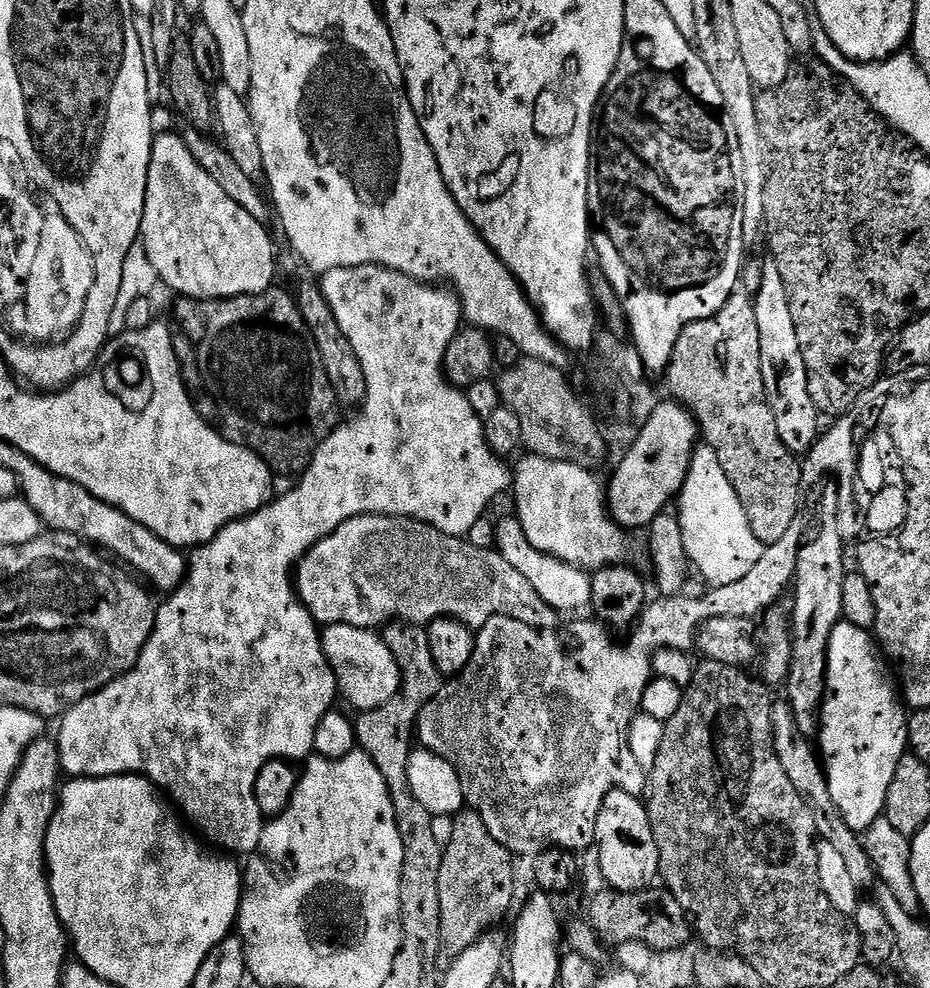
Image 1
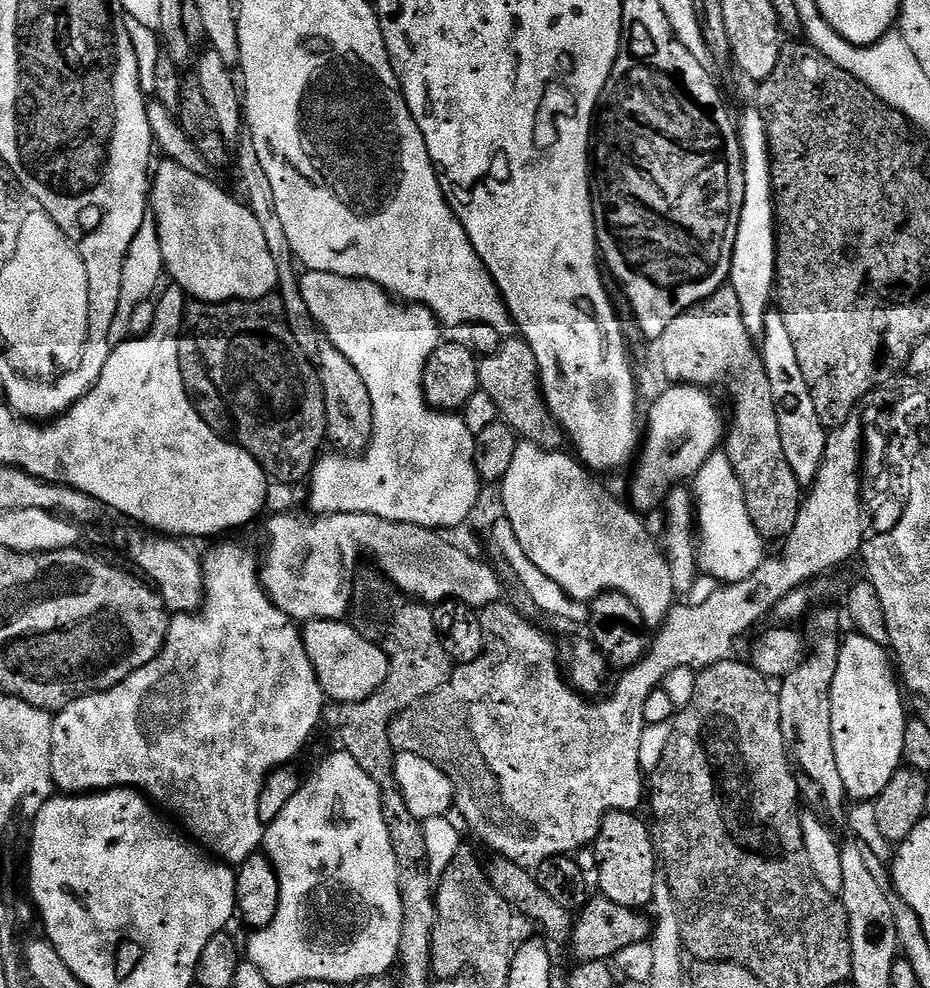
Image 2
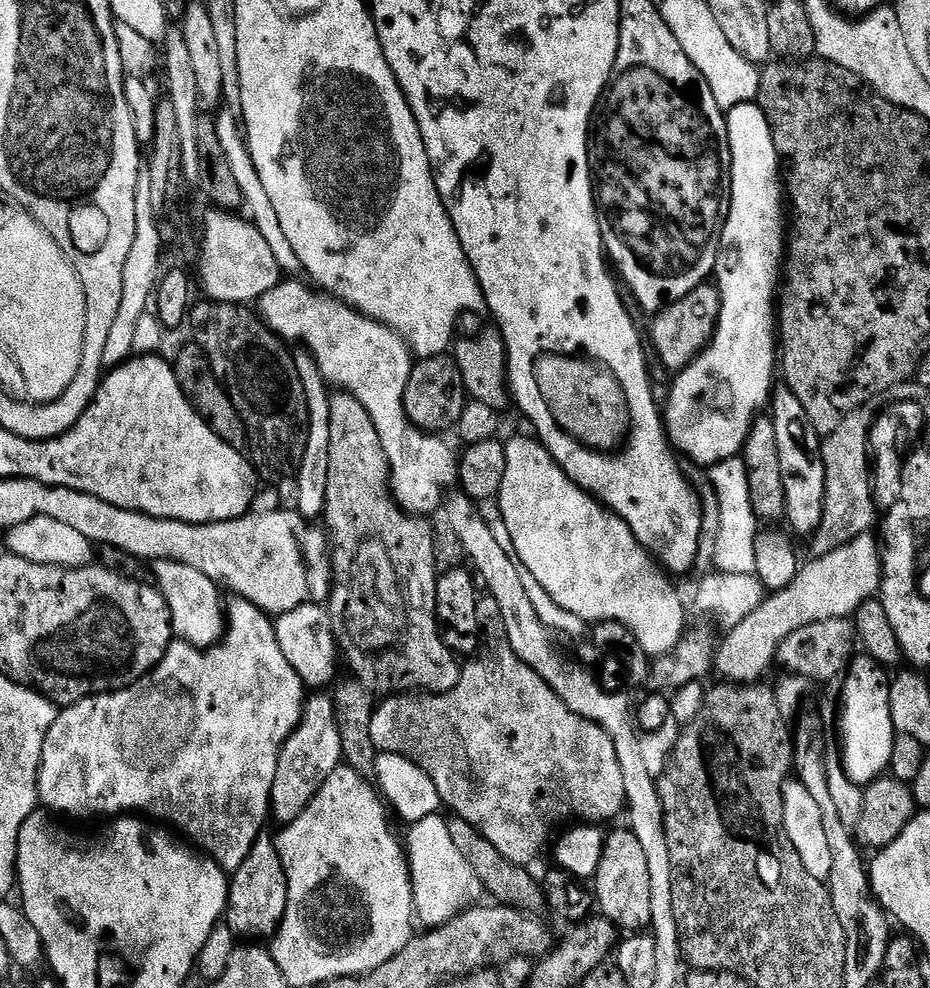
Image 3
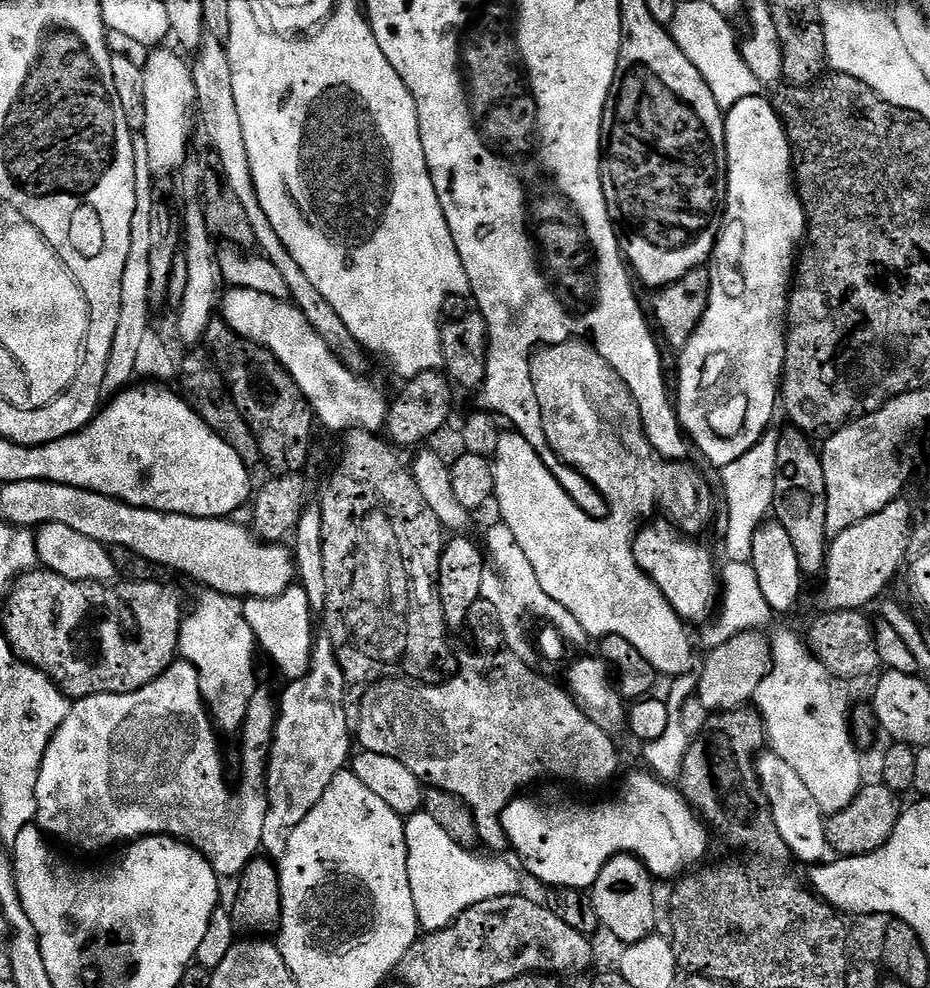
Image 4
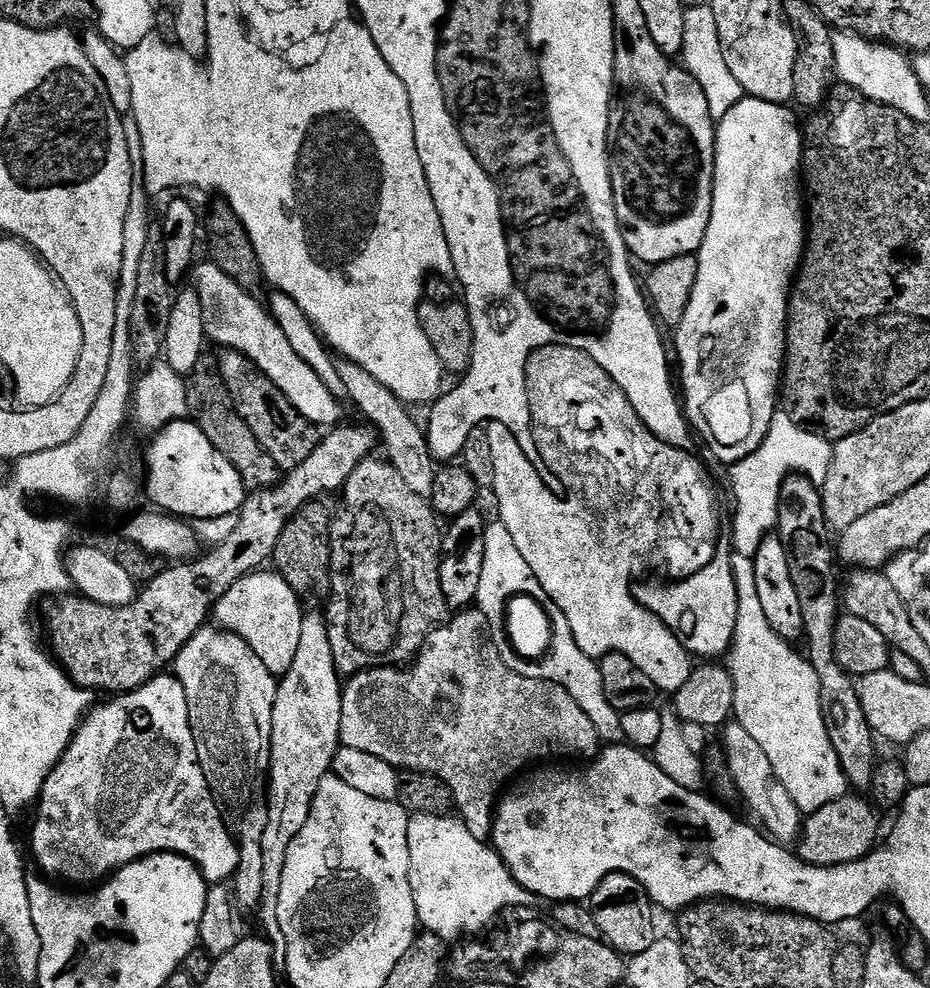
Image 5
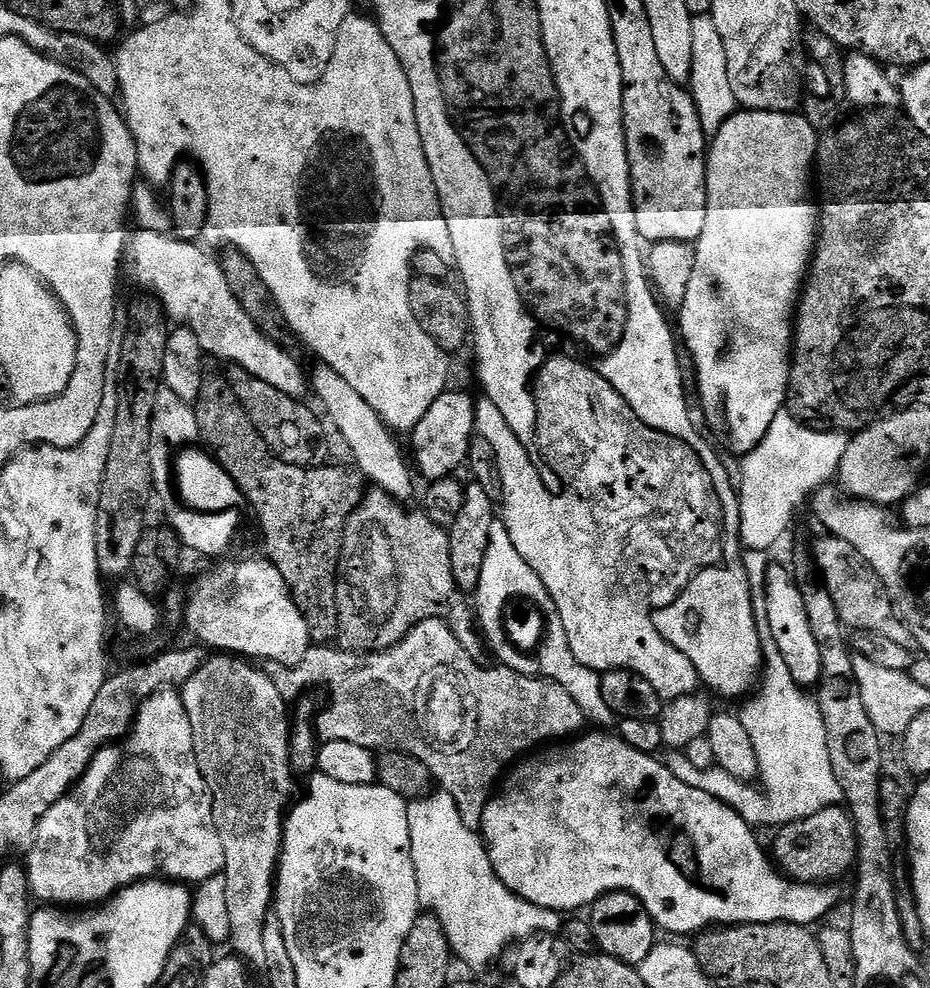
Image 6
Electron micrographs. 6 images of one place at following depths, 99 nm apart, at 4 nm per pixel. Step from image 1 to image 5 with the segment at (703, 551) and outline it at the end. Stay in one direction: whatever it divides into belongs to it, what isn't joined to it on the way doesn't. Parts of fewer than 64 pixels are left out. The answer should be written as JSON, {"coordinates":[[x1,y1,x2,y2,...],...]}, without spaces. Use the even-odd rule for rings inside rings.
{"coordinates":[[777,411,776,417,772,420,770,430,766,438,745,460,740,460,731,465,732,472,732,496,736,499,736,517,733,515,730,520,732,530,732,547,735,555,753,557,762,546,764,539,776,527,778,518,778,506,780,505,780,487,788,476,793,474,803,474,817,486,822,486,826,482,826,474,830,474,830,462,832,461,832,444,824,440,821,436,815,436,813,432,807,432,802,426,798,426,788,417,788,413]]}

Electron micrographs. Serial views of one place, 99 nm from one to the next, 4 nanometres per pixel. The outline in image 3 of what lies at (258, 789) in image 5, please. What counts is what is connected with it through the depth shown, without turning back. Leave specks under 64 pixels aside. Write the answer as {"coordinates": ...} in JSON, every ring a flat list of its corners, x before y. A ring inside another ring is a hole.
{"coordinates":[[157,560,151,565,156,576,155,587,166,598,166,606,172,615,172,635,177,640,185,640,195,648,205,650,224,639,226,631,226,604,220,601,221,589,202,570,186,566,177,560]]}

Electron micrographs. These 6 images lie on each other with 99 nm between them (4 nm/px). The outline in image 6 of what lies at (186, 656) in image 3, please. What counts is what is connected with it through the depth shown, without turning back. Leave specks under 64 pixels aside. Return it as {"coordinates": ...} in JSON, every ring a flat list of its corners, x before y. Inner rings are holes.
{"coordinates":[[179,691,156,692,149,700,145,700,136,712,136,720,126,739,123,742,116,742,103,748,90,762,84,777,62,799,54,802,54,806,50,806,50,810,46,810,42,822,38,822,38,834,34,838,34,846,26,856,26,871,29,893,35,899,37,896,40,902,48,906,99,906,111,900,117,892,124,888,149,878,161,876,172,882,187,882,189,885,195,886,223,873,222,838,217,834,216,826,212,823,208,787,198,770,198,762,194,752,194,734,190,730,190,722]]}

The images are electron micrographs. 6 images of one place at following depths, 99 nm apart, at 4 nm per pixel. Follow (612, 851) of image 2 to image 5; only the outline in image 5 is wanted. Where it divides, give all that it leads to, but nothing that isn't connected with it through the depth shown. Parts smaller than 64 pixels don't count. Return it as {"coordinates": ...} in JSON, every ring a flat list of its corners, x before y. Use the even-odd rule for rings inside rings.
{"coordinates":[[615,872,602,878,590,897,590,909,596,917,597,930,604,943,625,958,642,954,642,950,650,950,650,946,658,938,656,924,652,921,652,899,632,876]]}

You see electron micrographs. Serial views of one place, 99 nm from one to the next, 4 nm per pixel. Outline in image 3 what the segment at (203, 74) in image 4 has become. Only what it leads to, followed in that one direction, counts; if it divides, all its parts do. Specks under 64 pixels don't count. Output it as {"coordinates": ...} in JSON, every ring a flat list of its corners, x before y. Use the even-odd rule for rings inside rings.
{"coordinates":[[227,110,221,111,219,115,215,117,218,142,222,142,222,151,226,153,226,159,230,161,230,171,234,174,234,178,242,190,243,211,246,213,247,219,258,230,258,234,262,234,262,238,266,238,266,246,270,246,281,273,299,273,301,266,298,262,298,254,294,254,294,246,290,246,290,241,282,230,282,222,278,222,278,214,274,211,274,202,270,202,270,194,266,194,266,186,262,186,262,178,254,166,254,158,248,149,241,121],[220,114,221,116,219,116]]}

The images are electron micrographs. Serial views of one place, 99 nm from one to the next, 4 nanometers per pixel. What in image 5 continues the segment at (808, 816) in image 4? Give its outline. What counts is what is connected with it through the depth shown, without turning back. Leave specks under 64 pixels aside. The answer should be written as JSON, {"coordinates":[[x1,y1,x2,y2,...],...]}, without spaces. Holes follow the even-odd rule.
{"coordinates":[[729,722,723,725,723,732,724,756,728,759,728,772,732,775,741,798,748,803,749,810,761,820,759,823,765,833,777,843,785,846,793,845,799,839,804,820,800,808,791,798,789,791,782,786,774,774,774,766,770,766,770,758,766,758,766,750,758,746,754,734,750,734,750,730,743,723,740,725]]}

